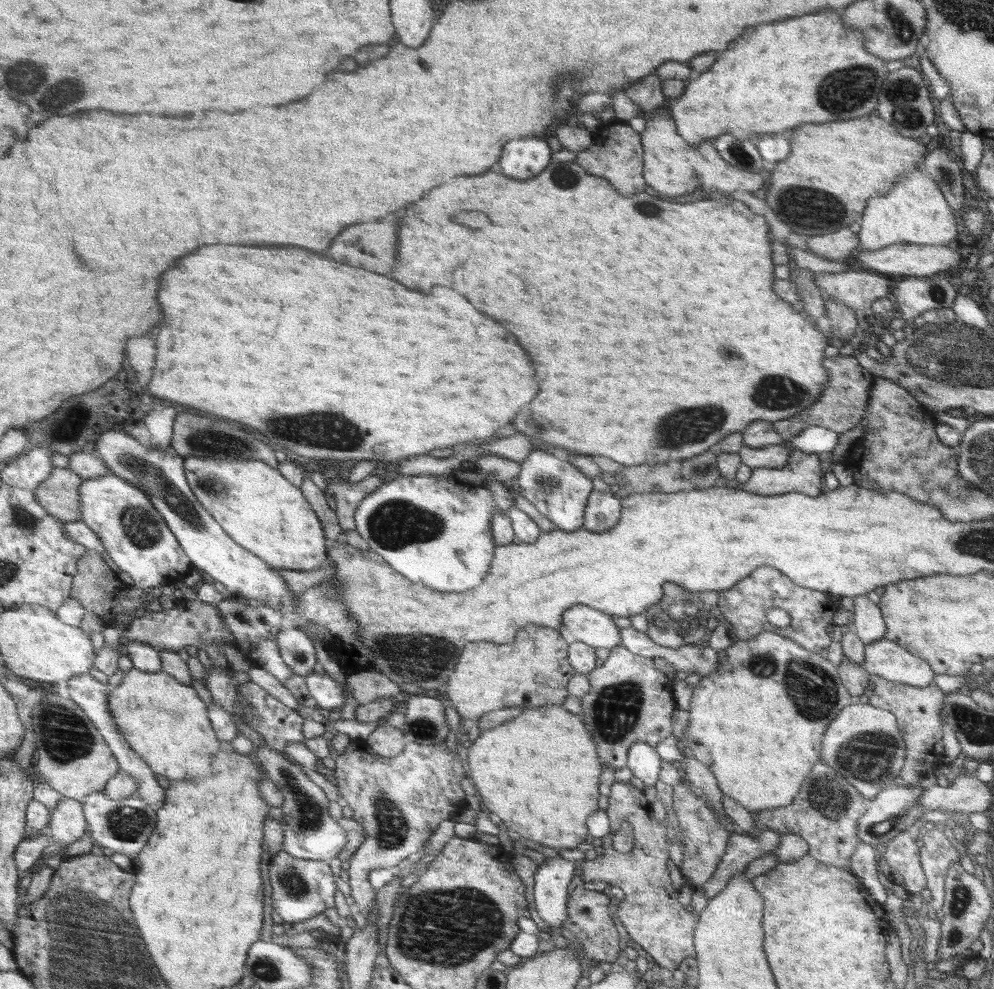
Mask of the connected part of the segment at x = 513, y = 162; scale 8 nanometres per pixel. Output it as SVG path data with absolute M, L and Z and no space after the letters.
M525 137L514 140L510 146L506 146L506 150L502 150L502 162L498 162L500 172L518 180L534 178L551 162L551 153L544 138Z

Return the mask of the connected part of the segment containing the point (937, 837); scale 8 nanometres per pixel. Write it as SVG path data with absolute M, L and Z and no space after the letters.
M942 826L924 830L920 836L922 847L919 848L921 868L927 879L927 889L932 893L929 904L922 903L928 910L941 909L945 898L945 877L952 863L960 861L963 850L944 835Z

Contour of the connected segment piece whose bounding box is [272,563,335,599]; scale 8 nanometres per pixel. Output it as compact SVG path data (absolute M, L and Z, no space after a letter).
M334 563L316 570L284 570L284 568L276 569L275 567L272 567L272 569L278 572L288 584L292 592L292 599L300 597L302 592L312 586L331 580L335 575Z

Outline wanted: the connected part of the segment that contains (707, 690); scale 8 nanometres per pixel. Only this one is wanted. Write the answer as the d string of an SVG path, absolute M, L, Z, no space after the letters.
M766 631L758 634L750 640L737 640L732 646L718 650L719 672L710 674L708 678L702 678L699 685L693 690L693 697L689 710L689 725L684 731L685 746L698 762L705 764L710 772L716 777L720 790L726 796L737 800L748 811L770 810L770 808L781 808L792 804L795 800L804 778L812 770L812 764L820 759L820 746L822 746L822 736L828 728L828 724L838 716L838 713L847 706L852 705L850 694L845 686L842 686L838 672L834 668L824 668L828 664L828 659L820 654L806 650L793 639L786 638L774 631Z

